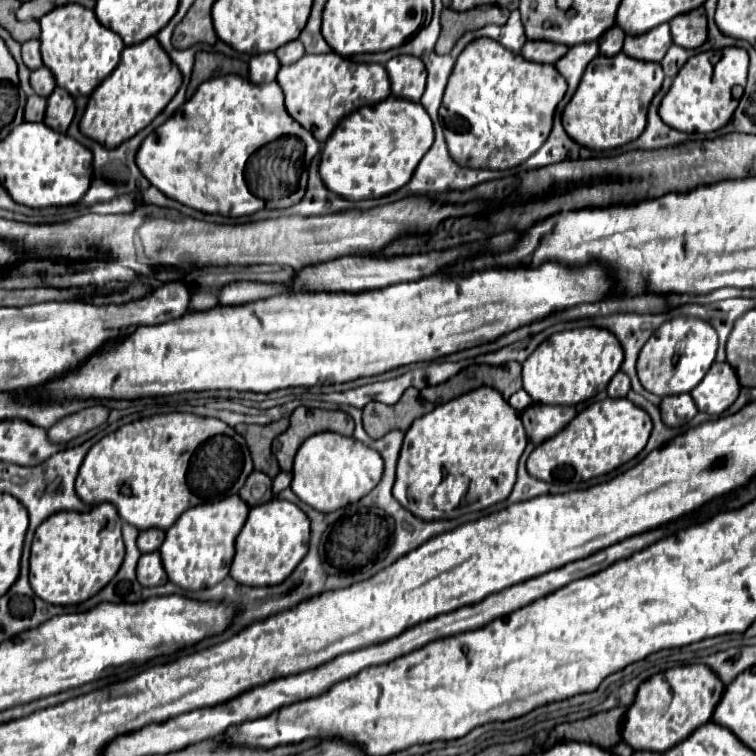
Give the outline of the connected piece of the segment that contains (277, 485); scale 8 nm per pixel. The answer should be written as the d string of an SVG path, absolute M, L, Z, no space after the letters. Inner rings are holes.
M281 471L275 479L273 479L273 495L279 495L283 489L287 489L291 485L291 471L285 473Z

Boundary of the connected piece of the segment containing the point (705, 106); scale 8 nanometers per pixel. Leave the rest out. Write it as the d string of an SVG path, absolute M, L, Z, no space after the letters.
M725 47L725 49L711 49L691 57L683 69L673 79L671 89L663 97L659 105L661 119L685 133L711 133L727 125L733 111L737 109L739 99L733 99L733 87L745 87L747 83L747 67L749 55L741 47Z

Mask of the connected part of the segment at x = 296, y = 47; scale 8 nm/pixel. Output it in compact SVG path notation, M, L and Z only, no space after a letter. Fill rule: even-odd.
M295 39L295 41L279 47L279 49L275 51L275 55L277 55L277 59L281 61L281 65L291 65L291 63L299 61L299 59L305 55L305 49L303 49L301 41Z

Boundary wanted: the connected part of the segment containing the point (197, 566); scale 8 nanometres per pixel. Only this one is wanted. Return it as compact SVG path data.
M231 495L215 502L203 502L187 509L167 531L159 549L163 569L171 583L199 591L201 587L215 585L229 575L229 565L235 555L235 539L247 519L249 507L239 495Z

